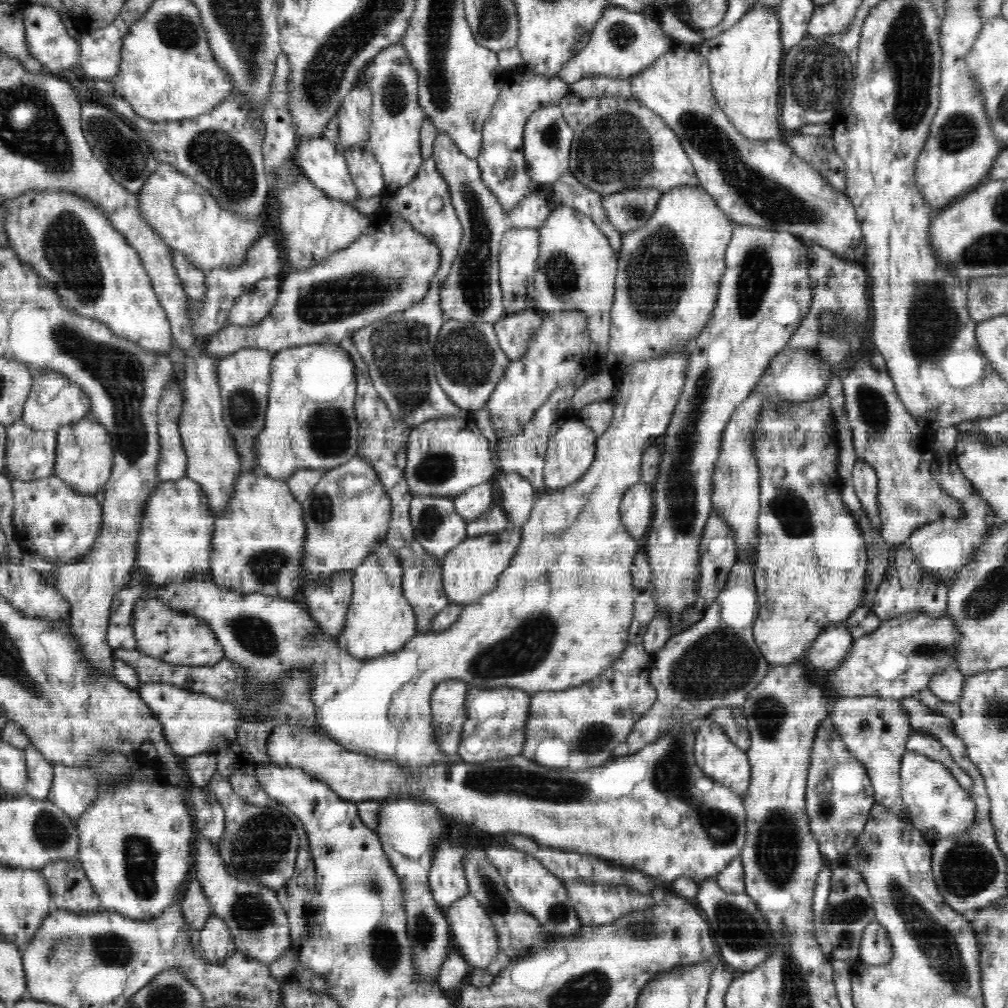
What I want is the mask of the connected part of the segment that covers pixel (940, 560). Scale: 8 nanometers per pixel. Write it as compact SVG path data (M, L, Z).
M954 462L944 466L940 464L940 470L934 470L934 480L945 491L947 495L958 500L962 505L962 514L953 519L940 519L930 523L926 523L918 527L908 538L907 544L912 551L915 561L923 566L926 571L930 572L937 582L943 582L949 586L952 578L956 578L956 574L972 562L972 556L976 554L976 550L982 546L984 538L990 534L990 528L999 527L1002 522L996 513L992 511L992 507L986 503L985 498L975 490L968 477L956 466Z

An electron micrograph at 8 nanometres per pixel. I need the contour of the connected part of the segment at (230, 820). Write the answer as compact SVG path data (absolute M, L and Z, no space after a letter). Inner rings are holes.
M218 771L206 784L208 789L225 810L225 832L217 847L226 871L239 881L260 884L276 891L285 887L293 878L298 854L298 836L290 818L284 814L280 818L280 812L274 808L246 803Z

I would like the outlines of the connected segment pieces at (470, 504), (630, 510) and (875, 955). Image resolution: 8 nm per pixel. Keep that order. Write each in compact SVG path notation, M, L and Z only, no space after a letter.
M492 480L477 485L453 498L456 511L466 522L477 519L482 512L488 510L494 504L494 484L492 484Z
M636 483L628 488L620 505L623 527L633 539L640 539L650 530L653 519L654 494L652 485Z
M874 920L864 928L858 958L865 966L884 965L892 958L892 941L880 921Z

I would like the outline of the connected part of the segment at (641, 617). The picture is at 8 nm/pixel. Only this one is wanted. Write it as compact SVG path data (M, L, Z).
M642 590L636 593L633 602L633 617L630 625L630 642L640 644L643 642L646 632L649 630L649 624L657 614L657 606L653 593Z

